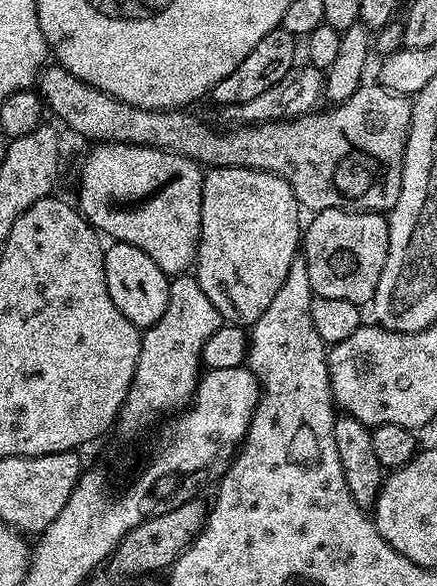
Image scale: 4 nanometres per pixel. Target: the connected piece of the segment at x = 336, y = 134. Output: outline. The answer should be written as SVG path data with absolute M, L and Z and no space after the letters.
M46 64L39 78L39 93L44 104L61 117L69 129L74 129L81 137L90 137L90 142L125 141L129 145L146 145L152 149L168 149L187 159L196 161L209 169L263 169L283 178L291 187L298 206L305 211L323 209L347 209L385 213L392 210L399 199L401 172L405 158L405 144L411 127L413 102L406 94L392 93L380 83L362 83L350 98L341 104L329 107L326 113L310 111L303 117L291 117L287 121L262 121L259 125L238 124L237 129L224 133L204 125L189 111L180 109L144 109L135 107L123 99L99 91L71 75L61 65Z

